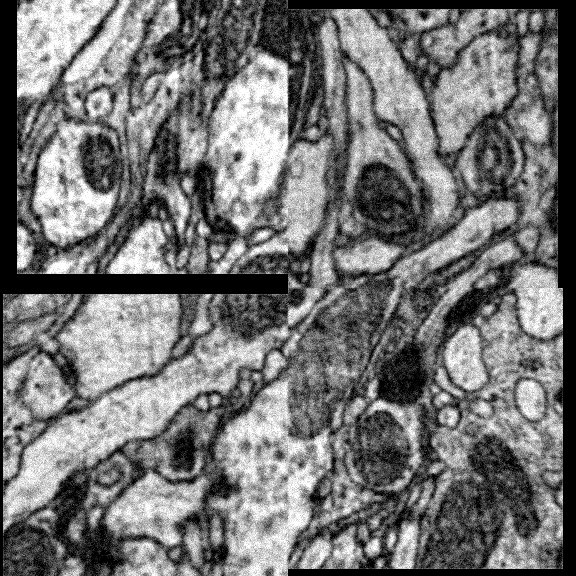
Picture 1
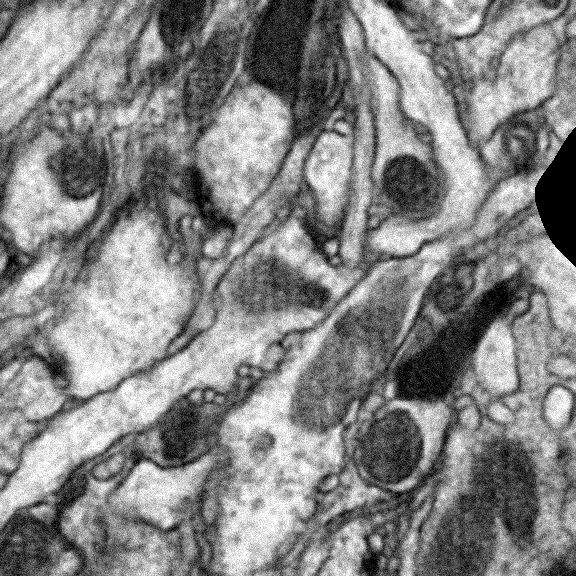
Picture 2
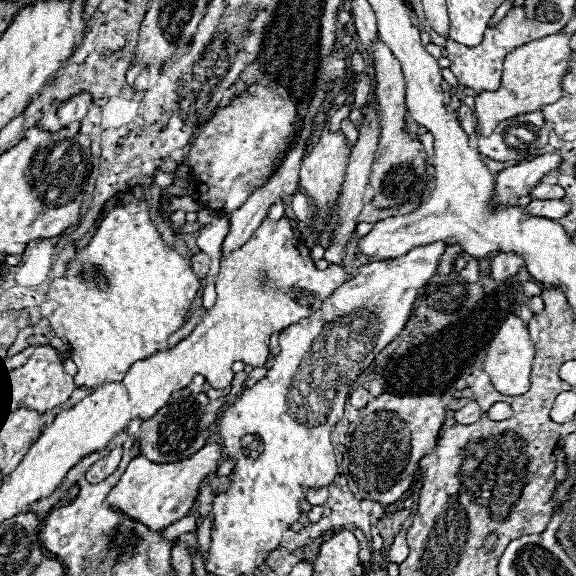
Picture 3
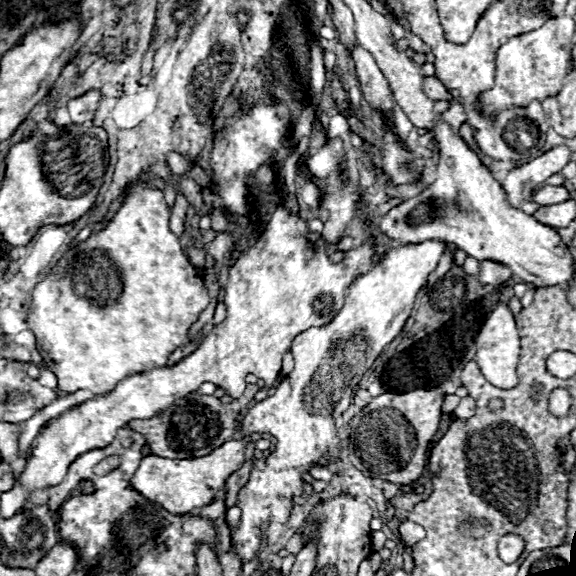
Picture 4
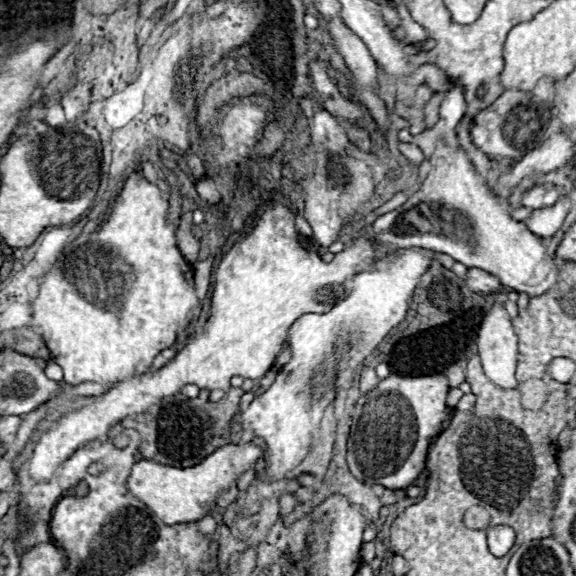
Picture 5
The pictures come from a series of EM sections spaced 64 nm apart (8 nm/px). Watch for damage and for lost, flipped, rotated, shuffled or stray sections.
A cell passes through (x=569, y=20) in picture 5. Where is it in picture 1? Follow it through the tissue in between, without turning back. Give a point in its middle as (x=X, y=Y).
(x=485, y=77)

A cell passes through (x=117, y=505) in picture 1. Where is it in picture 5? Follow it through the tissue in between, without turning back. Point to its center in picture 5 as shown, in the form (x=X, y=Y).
(x=176, y=495)

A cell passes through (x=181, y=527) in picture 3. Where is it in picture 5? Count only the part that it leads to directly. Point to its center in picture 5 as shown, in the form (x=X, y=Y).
(x=209, y=527)

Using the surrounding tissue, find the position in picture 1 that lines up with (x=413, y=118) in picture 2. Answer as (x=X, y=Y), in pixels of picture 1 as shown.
(x=384, y=121)

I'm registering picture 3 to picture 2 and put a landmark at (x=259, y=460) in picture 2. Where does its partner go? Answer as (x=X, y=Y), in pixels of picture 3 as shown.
(x=250, y=460)

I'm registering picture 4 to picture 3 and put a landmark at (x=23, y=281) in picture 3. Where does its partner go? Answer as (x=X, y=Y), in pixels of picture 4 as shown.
(x=19, y=279)

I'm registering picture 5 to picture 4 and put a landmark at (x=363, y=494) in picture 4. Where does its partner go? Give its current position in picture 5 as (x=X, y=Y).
(x=355, y=505)

